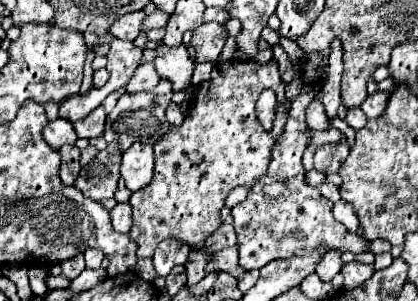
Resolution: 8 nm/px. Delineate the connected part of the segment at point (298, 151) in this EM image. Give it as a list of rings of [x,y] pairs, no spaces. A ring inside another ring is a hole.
[[[310,85],[302,87],[300,95],[292,101],[286,129],[272,151],[270,167],[266,177],[262,177],[248,193],[246,201],[232,209],[234,227],[238,233],[240,265],[250,269],[262,269],[262,265],[274,259],[286,259],[294,255],[310,255],[322,249],[336,249],[340,253],[364,253],[370,249],[370,241],[350,233],[342,223],[336,223],[332,215],[334,203],[320,195],[316,187],[304,181],[302,155],[310,143],[310,131],[306,125],[306,107],[316,97]]]

